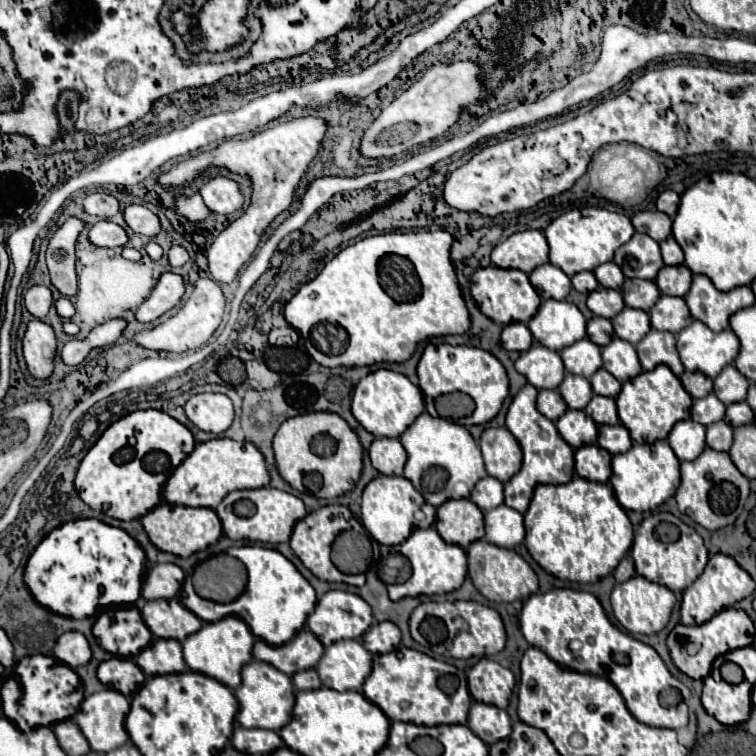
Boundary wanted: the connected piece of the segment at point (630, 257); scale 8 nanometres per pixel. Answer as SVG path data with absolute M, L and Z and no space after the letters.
M635 233L625 245L615 251L613 259L625 277L639 277L653 281L659 269L665 265L659 253L659 243L645 233Z

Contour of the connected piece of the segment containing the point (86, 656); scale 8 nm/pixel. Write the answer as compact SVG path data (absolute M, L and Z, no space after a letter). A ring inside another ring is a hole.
M69 631L63 633L57 639L57 645L53 647L53 653L59 661L67 663L69 667L79 667L85 665L91 659L91 649L87 639L83 637L83 633L79 631Z

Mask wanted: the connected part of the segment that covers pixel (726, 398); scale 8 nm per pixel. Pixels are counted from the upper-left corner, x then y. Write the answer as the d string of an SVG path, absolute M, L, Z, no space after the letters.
M731 363L727 365L713 381L713 393L725 403L725 405L731 405L731 403L737 403L737 401L745 401L747 397L747 379L737 373L737 367Z

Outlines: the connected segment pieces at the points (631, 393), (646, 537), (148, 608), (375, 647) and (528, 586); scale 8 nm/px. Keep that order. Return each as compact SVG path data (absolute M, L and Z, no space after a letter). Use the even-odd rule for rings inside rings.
M659 365L653 371L643 371L635 379L625 381L615 403L619 419L635 443L653 443L657 439L667 439L675 423L689 419L691 409L689 393L685 393L679 377L675 377L667 365Z
M653 513L641 521L635 533L631 555L641 577L665 585L675 593L685 591L703 573L709 559L707 547L703 545L699 533L671 513Z
M177 599L145 601L141 615L145 617L145 623L155 637L175 639L179 643L183 643L185 637L189 637L203 625L203 621L195 613L185 609Z
M383 621L379 625L373 625L365 635L363 635L363 645L373 653L373 655L381 655L381 653L389 653L393 651L401 641L401 631L395 623L391 621Z
M479 539L479 541L473 541L473 545L467 549L467 563L469 563L469 577L471 577L473 585L489 601L511 603L515 599L527 599L539 587L535 571L513 549L503 549L489 541Z

